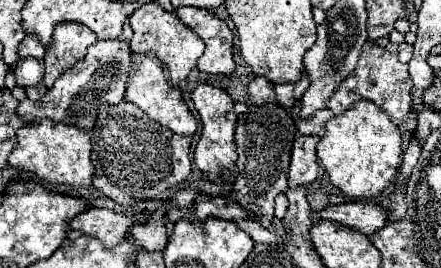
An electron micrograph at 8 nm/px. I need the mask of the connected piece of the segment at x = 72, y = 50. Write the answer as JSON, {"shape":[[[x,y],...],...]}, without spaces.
{"shape":[[[62,22],[54,30],[54,42],[46,50],[44,56],[44,84],[46,88],[52,88],[54,80],[70,68],[74,68],[82,56],[86,56],[86,50],[90,44],[96,42],[94,32],[90,28],[78,24],[78,22]]]}

